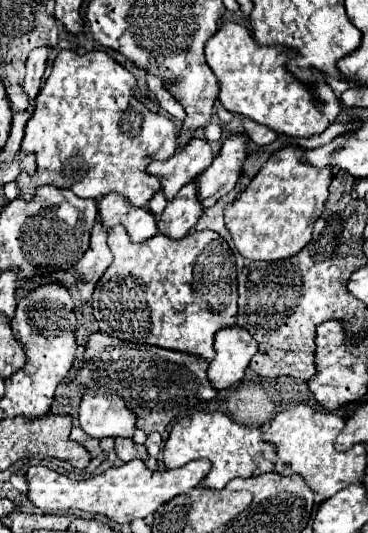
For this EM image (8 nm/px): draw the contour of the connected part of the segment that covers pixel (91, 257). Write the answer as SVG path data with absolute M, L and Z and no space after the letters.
M97 220L95 226L93 226L93 232L91 232L91 244L75 266L81 280L83 280L83 284L79 286L83 304L91 300L91 294L93 294L93 288L95 288L97 280L111 266L113 254L107 246L107 234L109 234L109 230Z

